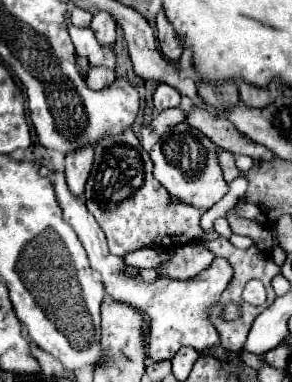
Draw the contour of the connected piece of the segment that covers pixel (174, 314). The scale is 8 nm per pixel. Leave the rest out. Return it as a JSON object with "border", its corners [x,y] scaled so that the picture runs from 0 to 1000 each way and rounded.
{"border":[[[209,448],[175,453],[175,484],[188,500],[195,531],[216,552],[216,573],[250,594],[271,631],[284,636],[312,699],[353,730],[360,762],[387,783],[428,788],[510,830],[510,887],[503,887],[510,893],[510,924],[503,929],[517,940],[531,940],[531,945],[586,940],[620,908],[661,908],[675,919],[702,919],[702,914],[729,908],[736,898],[750,898],[750,877],[709,835],[709,809],[757,777],[764,757],[784,746],[784,736],[798,725],[798,704],[791,704],[784,683],[764,683],[743,673],[709,704],[695,704],[695,715],[682,715],[675,725],[661,725],[647,736],[592,736],[592,730],[565,730],[565,725],[551,725],[551,730],[538,725],[524,741],[462,736],[462,730],[414,715],[414,704],[428,699],[421,678],[373,662],[360,610],[339,599],[325,568],[312,568],[312,558],[298,552],[291,521],[257,516],[229,495],[223,458]]]}

